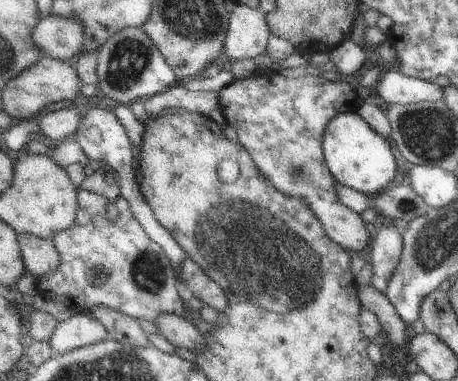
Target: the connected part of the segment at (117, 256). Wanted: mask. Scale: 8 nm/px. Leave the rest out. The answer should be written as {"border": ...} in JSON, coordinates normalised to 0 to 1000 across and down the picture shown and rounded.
{"border":[[[168,493],[166,580],[114,630],[133,669],[133,693],[116,719],[83,732],[83,774],[94,787],[135,790],[148,808],[172,819],[197,816],[207,806],[234,806],[258,814],[299,843],[321,840],[338,850],[354,824],[402,832],[404,793],[389,774],[386,730],[358,656],[323,622],[286,562],[279,530],[262,514],[247,530],[258,549],[258,570],[249,580],[236,577],[231,564],[240,535],[242,528],[223,509]]]}

